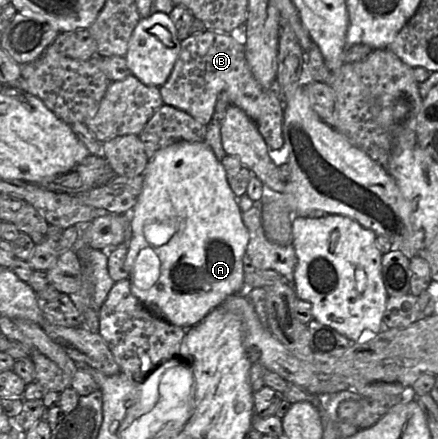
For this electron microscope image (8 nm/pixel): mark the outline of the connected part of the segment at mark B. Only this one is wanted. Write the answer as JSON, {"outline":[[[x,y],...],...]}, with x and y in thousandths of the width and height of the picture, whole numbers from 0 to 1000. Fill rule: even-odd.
{"outline":[[[484,68],[413,91],[397,155],[365,198],[374,237],[422,253],[473,287],[507,210],[518,214],[525,237],[550,246],[584,282],[614,342],[635,344],[646,335],[646,232],[630,205],[603,200],[578,173],[562,137],[557,91],[539,75]]]}

